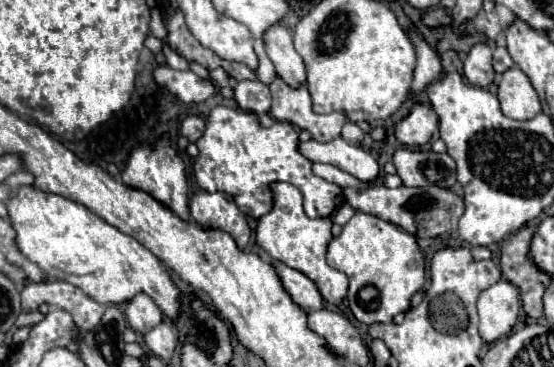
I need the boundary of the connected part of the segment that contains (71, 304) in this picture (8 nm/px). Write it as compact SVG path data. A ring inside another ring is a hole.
M49 280L43 284L29 282L21 290L21 304L23 312L35 312L39 304L47 302L51 308L63 308L73 314L75 324L81 330L91 330L101 320L105 306L83 294L77 286L69 282Z

